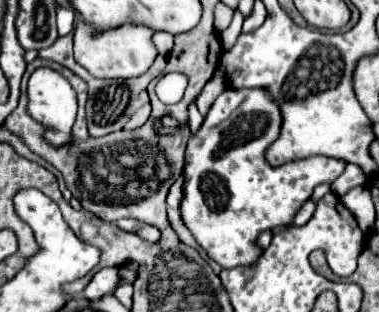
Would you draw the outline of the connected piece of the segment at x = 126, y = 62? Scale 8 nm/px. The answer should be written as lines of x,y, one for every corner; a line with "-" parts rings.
76,16
74,60
96,78
134,78
144,74
156,58
152,34
154,34
152,28
136,24
126,24
108,32
96,32

